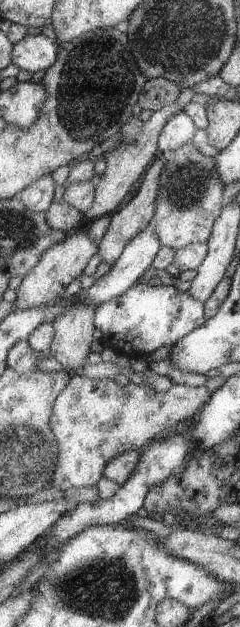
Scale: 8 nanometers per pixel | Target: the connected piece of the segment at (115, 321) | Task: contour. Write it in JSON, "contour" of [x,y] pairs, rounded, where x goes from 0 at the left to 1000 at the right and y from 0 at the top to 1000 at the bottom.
{"contour":[[[588,448],[479,478],[425,485],[400,494],[396,520],[425,530],[438,553],[475,557],[513,569],[604,571],[638,569],[650,558],[733,550],[858,514],[854,485],[808,477],[783,464],[742,464],[725,455],[617,456]]]}

